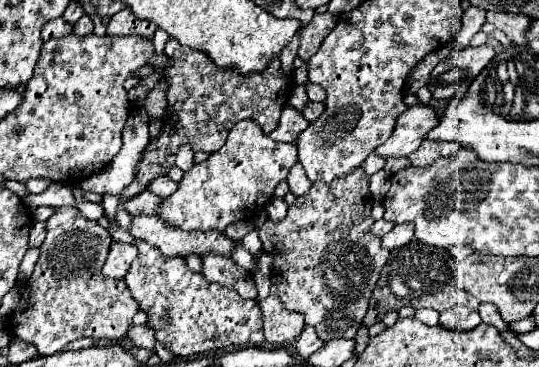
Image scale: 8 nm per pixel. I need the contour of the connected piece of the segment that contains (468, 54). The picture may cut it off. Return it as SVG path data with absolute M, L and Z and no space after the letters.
M489 45L465 47L453 51L445 61L441 61L429 79L429 91L439 101L449 101L453 95L463 97L467 85L481 73L481 69L495 57Z

